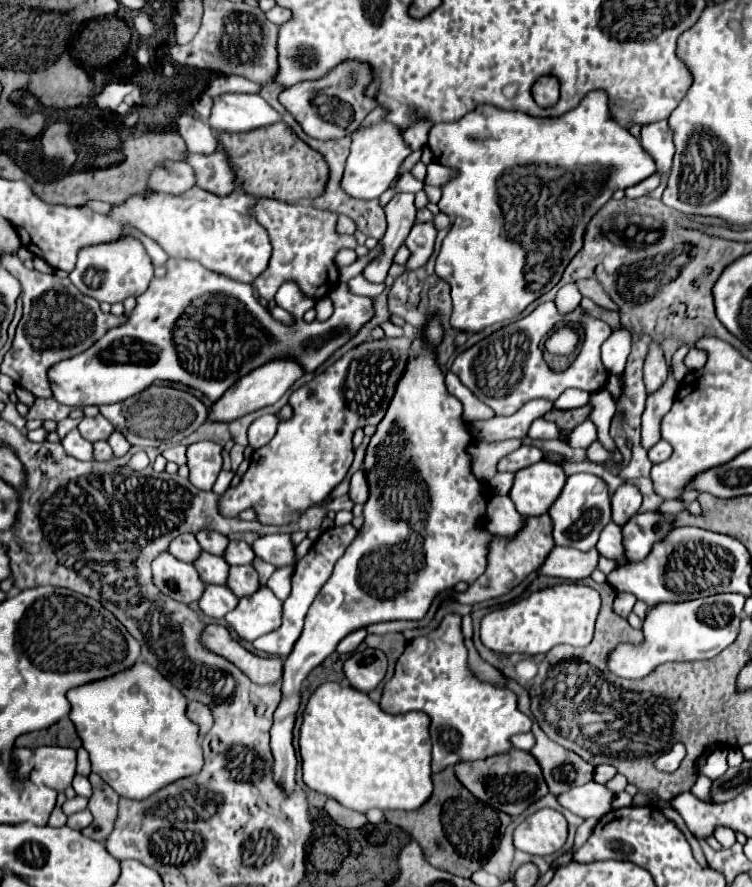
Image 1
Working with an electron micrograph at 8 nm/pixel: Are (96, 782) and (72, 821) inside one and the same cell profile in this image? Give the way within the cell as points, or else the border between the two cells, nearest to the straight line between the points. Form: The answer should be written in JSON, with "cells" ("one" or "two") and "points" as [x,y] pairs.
{"cells":"two","points":[[82,831],[85,828],[88,828],[93,823],[94,820],[93,815],[91,814],[91,811],[88,808]]}

